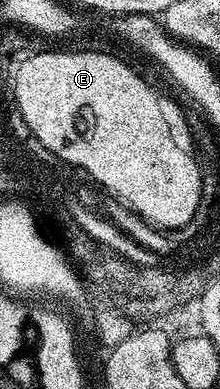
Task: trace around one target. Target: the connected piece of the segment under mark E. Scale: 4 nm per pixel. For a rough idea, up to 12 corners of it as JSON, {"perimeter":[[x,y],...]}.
{"perimeter":[[35,51],[17,103],[44,147],[156,227],[202,175],[124,58]]}

